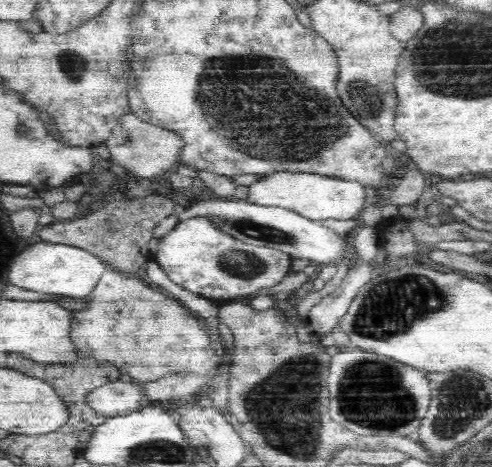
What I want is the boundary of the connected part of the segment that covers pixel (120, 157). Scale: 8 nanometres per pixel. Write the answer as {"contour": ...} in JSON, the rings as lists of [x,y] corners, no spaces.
{"contour":[[[133,112],[120,115],[115,127],[105,139],[105,144],[111,154],[111,161],[124,166],[138,180],[165,176],[166,173],[176,168],[179,161],[179,149],[181,149],[181,138],[166,127],[149,123],[135,115]]]}

